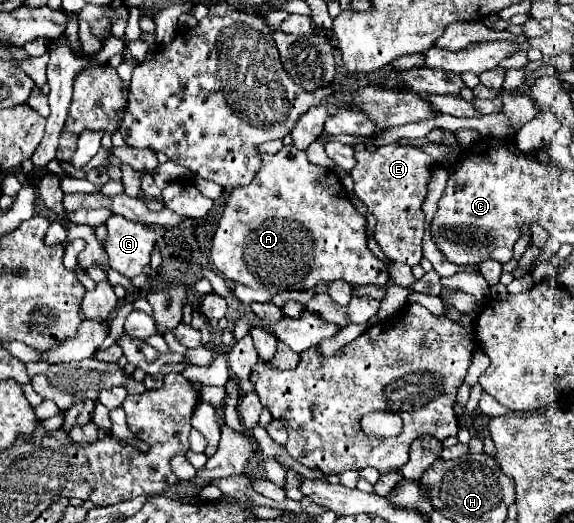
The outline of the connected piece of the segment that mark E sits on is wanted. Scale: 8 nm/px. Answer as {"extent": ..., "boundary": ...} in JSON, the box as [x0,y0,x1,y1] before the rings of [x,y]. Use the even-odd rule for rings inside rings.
{"extent":[350,144,434,266],"boundary":[[[386,144],[376,152],[358,150],[356,168],[350,172],[354,178],[354,194],[376,216],[374,240],[382,252],[394,260],[414,266],[422,260],[422,236],[424,236],[424,212],[422,204],[428,196],[428,182],[434,172],[434,160],[416,146]]]}

